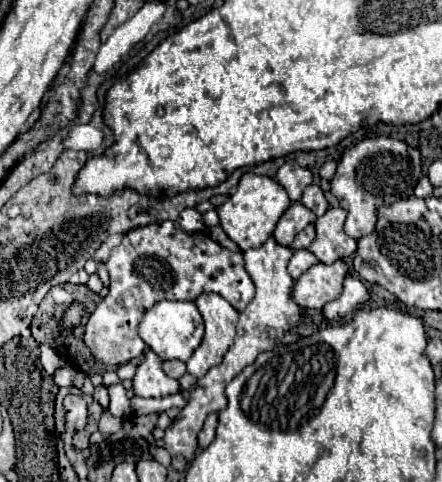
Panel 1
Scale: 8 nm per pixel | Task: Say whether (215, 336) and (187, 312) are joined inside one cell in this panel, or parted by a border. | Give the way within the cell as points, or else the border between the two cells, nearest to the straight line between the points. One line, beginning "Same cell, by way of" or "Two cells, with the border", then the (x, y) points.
Two cells, with the border (186, 363), (194, 353), (194, 350), (202, 343), (202, 338), (205, 334), (203, 318), (200, 312), (198, 312), (195, 302)

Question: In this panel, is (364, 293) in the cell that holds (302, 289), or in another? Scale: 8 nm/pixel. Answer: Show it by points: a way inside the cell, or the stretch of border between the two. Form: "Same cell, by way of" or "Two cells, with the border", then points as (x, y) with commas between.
Two cells, with the border (319, 312), (328, 302), (336, 300), (336, 298), (340, 297), (340, 294), (342, 294), (343, 290), (344, 280), (346, 279), (346, 276), (349, 275)

